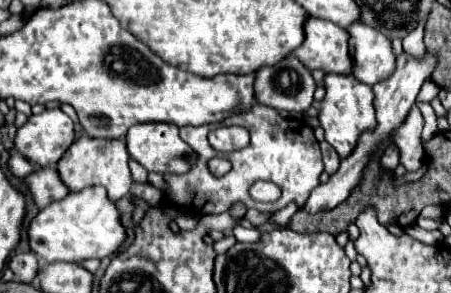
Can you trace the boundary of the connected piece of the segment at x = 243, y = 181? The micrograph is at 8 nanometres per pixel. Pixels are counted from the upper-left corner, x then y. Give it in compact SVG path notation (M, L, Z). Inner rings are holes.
M253 105L253 109L233 115L225 119L225 123L221 123L221 127L227 127L227 125L245 127L251 133L251 143L241 151L219 153L207 141L207 133L213 129L211 125L181 127L181 137L195 149L199 159L197 159L197 165L187 175L165 175L167 185L169 185L169 195L165 197L165 201L169 205L177 205L183 213L191 213L195 217L203 217L209 213L223 213L233 203L241 203L247 209L259 209L259 211L279 211L289 201L297 201L301 207L305 199L309 197L309 193L319 185L319 175L323 173L321 151L313 135L313 129L303 119L281 117L275 109L265 107L265 105L257 105L257 107ZM211 157L229 159L233 169L223 177L215 177L207 167L207 161ZM255 181L271 181L279 185L283 191L281 197L275 203L255 201L249 195L249 187Z

